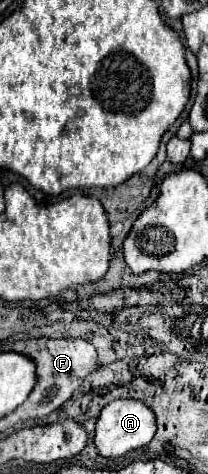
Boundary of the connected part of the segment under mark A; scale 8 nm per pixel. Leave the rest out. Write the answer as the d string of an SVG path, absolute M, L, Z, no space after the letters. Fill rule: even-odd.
M114 400L110 402L96 422L96 448L100 456L118 458L130 450L146 446L156 434L156 416L154 412L140 400Z

